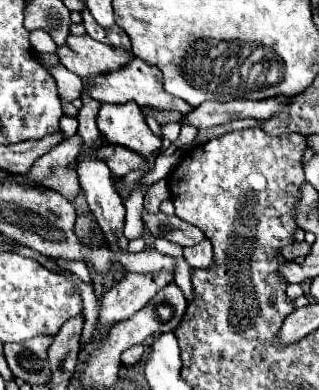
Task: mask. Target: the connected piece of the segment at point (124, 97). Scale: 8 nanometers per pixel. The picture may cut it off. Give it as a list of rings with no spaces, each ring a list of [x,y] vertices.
[[[134,58],[128,66],[124,66],[122,70],[116,70],[112,74],[102,74],[102,76],[94,76],[90,78],[90,94],[92,98],[96,98],[98,102],[112,102],[112,104],[124,104],[134,100],[140,108],[156,108],[156,110],[178,110],[182,114],[188,114],[190,110],[194,110],[194,106],[182,102],[180,98],[174,98],[170,94],[164,92],[162,88],[162,72],[158,70],[158,66],[152,66],[140,58]]]

